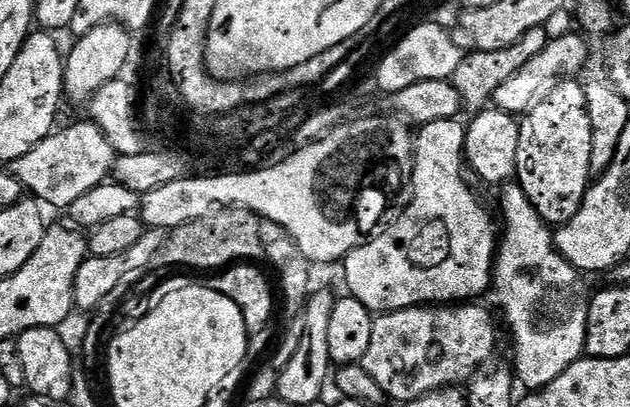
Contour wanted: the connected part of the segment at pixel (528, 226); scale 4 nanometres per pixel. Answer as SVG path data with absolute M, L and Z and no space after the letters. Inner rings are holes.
M508 182L498 189L499 192L499 212L503 215L503 228L501 224L501 239L497 244L497 251L495 253L495 262L493 265L493 275L491 277L491 288L493 293L495 292L495 304L500 308L513 336L513 344L515 346L515 364L513 363L513 372L516 377L516 381L523 387L527 388L526 391L542 391L547 388L549 382L555 381L561 376L573 364L573 362L580 360L586 353L587 345L587 301L589 299L589 292L586 292L581 285L575 284L581 279L581 273L579 269L573 267L563 255L555 249L555 232L552 225L547 224L527 198L525 198L525 192L517 187L514 183ZM541 312L569 312L566 316L560 318L553 324L553 328L549 328L545 323L539 322L541 318Z

